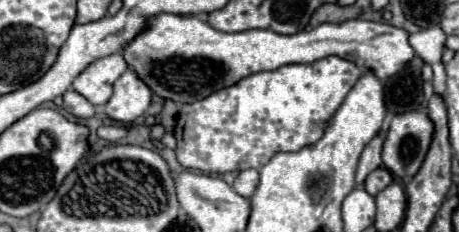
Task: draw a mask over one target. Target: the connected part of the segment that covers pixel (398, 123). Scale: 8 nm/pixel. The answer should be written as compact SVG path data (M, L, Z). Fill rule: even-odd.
M409 111L409 113L399 113L391 119L389 123L389 131L387 131L387 137L385 137L385 143L383 143L383 151L381 151L381 157L383 157L383 165L395 175L399 177L403 183L407 183L409 179L413 179L413 175L419 171L427 151L429 151L429 145L431 145L431 139L433 139L433 121L421 113L421 111Z

